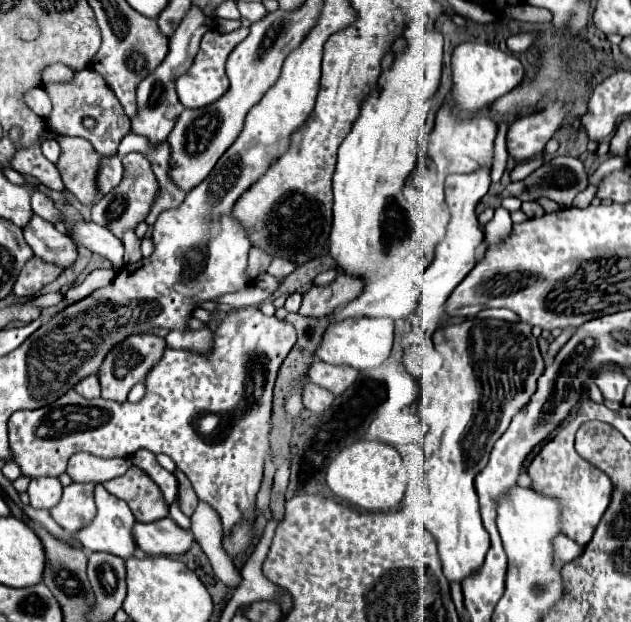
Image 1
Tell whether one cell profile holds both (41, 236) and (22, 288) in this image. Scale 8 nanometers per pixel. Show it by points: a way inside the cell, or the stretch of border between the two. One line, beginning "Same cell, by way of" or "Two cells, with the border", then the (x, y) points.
Two cells, with the border (34, 256), (39, 257), (39, 259), (42, 259), (45, 263), (55, 265), (55, 267), (58, 267), (60, 268), (60, 270), (63, 271)

